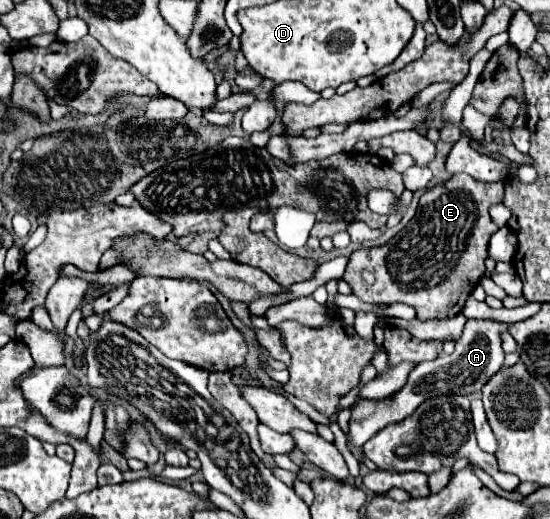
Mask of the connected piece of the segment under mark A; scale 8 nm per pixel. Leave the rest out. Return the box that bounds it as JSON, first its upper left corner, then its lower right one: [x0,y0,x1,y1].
[349,319,509,447]

